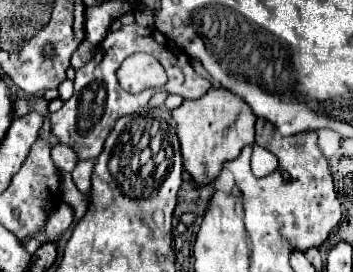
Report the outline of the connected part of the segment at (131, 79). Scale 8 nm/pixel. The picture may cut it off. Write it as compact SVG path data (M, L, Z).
M131 55L123 61L117 71L119 83L129 93L139 93L147 87L163 87L167 83L167 73L163 65L151 55Z

